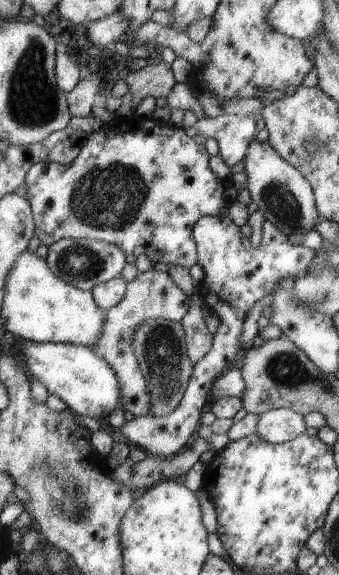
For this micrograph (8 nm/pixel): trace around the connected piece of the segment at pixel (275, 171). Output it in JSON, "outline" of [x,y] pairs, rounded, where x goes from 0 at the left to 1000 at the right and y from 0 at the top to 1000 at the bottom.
{"outline":[[[743,243],[717,282],[732,317],[729,329],[785,384],[808,390],[847,410],[903,407],[926,398],[950,379],[938,376],[926,330],[885,296],[867,292],[867,287],[835,275],[791,245],[773,250]]]}

